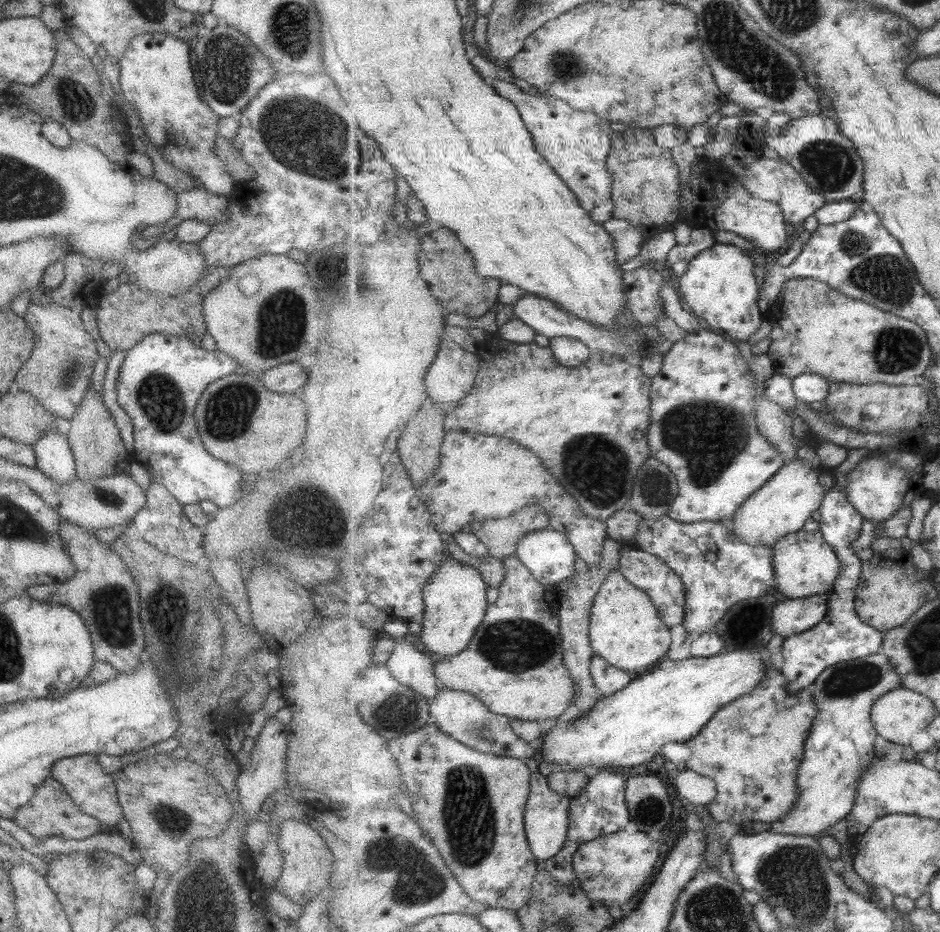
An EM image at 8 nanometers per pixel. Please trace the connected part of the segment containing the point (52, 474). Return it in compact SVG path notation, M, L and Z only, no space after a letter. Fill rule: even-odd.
M58 431L41 433L32 449L35 468L55 483L69 483L75 479L75 463L65 434Z

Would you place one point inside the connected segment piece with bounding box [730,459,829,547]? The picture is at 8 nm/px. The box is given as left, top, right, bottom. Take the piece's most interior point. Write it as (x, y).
(783, 506)

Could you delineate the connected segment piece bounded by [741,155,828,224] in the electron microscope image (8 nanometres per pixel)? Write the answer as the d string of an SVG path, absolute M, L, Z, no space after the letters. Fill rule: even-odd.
M764 155L759 162L751 164L745 169L745 174L741 182L747 187L747 190L761 200L771 200L777 202L783 208L785 220L791 224L805 222L813 218L813 214L827 204L827 198L819 192L815 192L801 172L797 172L783 156Z

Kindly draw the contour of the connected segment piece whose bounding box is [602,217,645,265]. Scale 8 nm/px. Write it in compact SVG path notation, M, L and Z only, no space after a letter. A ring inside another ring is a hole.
M615 217L602 223L602 225L611 233L613 241L615 241L619 265L633 260L641 252L641 248L645 243L645 235L643 235L641 229L637 229L635 225L627 220Z

